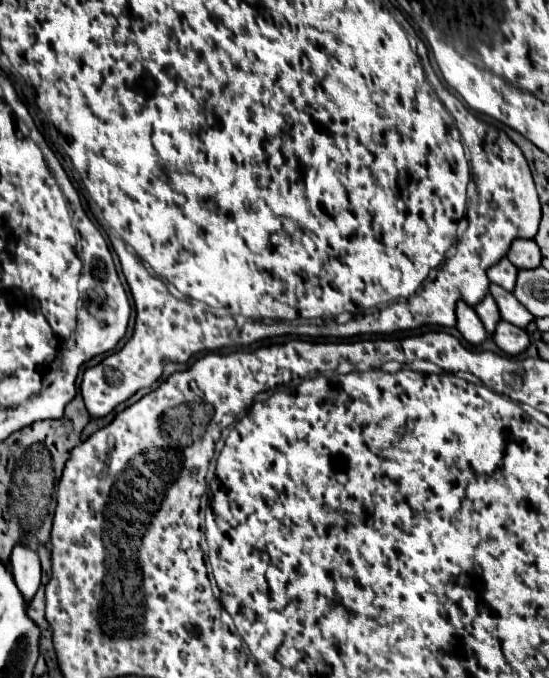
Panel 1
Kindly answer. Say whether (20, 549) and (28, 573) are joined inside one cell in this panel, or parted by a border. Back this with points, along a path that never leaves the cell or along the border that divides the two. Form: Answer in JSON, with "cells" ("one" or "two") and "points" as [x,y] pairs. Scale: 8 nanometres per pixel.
{"cells":"one","points":[[30,571]]}

